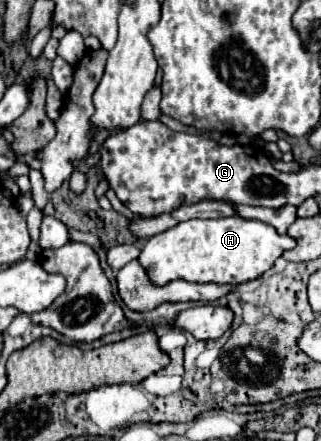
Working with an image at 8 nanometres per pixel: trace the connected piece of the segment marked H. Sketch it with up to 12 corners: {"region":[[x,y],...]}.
{"region":[[231,216],[179,222],[137,260],[159,286],[261,278],[295,240]]}

